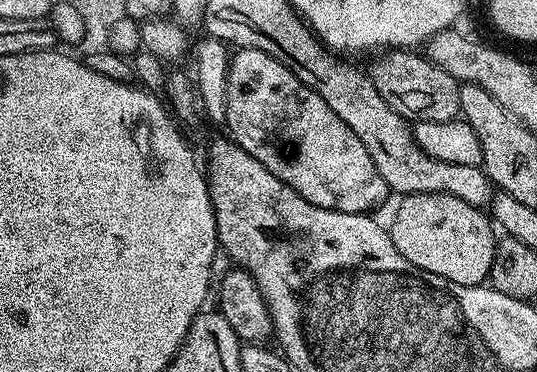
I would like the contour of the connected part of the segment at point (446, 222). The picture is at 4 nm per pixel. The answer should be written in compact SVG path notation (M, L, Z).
M404 194L398 201L389 233L397 252L409 264L462 286L488 281L497 234L492 219L482 209L448 194Z

